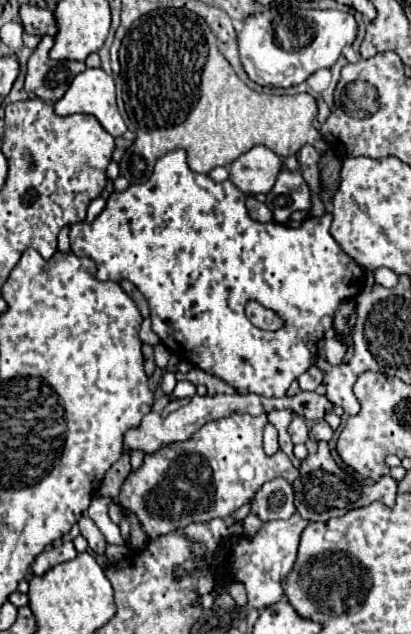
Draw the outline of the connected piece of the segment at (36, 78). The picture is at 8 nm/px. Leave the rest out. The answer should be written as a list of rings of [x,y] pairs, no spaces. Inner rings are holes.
[[[45,35],[33,55],[29,57],[25,91],[37,95],[47,103],[59,101],[69,89],[71,81],[87,69],[83,61],[53,61],[49,49],[53,47],[53,37]]]

